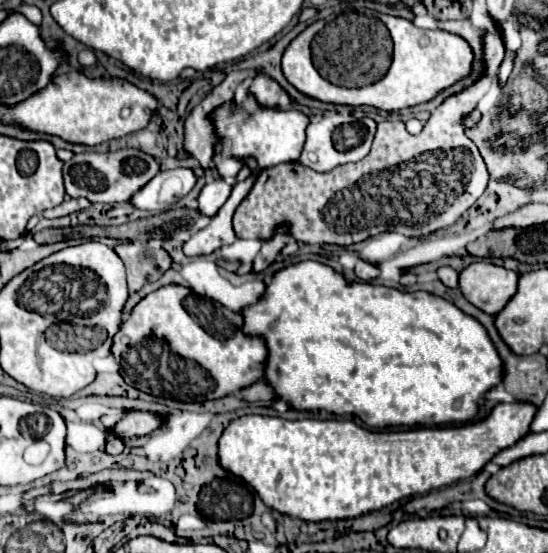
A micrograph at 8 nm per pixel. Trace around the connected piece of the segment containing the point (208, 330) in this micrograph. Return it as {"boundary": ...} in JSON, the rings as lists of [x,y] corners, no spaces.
{"boundary":[[[172,284],[148,294],[142,302],[138,302],[128,320],[122,322],[120,332],[113,337],[111,353],[122,366],[126,382],[146,394],[180,402],[218,400],[264,380],[268,358],[266,342],[260,336],[244,334],[242,324],[244,318],[240,312],[228,310],[226,314],[222,304],[200,298],[190,288]]]}

